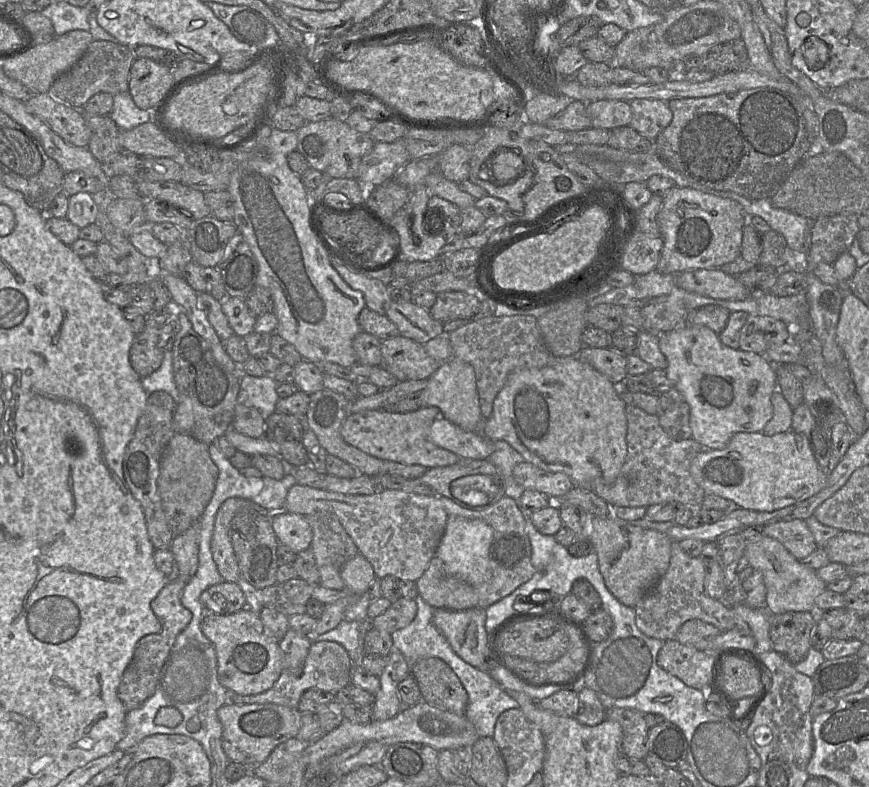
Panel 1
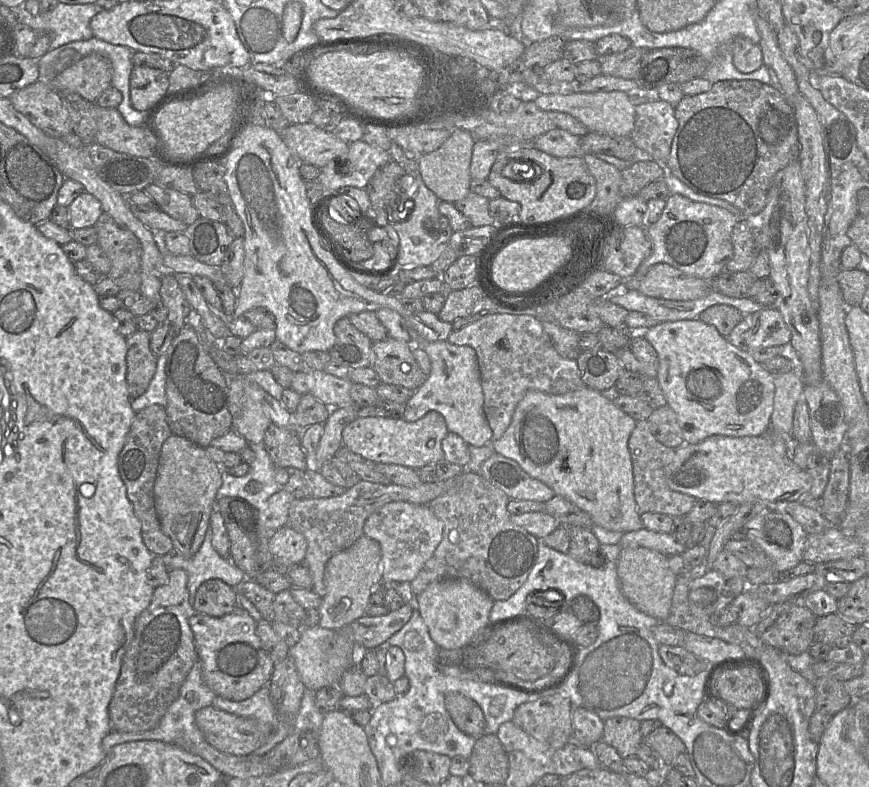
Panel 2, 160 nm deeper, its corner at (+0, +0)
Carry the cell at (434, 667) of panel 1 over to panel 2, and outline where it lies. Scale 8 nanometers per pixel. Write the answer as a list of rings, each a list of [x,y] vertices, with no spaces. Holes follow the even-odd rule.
[[[449,692],[444,702],[447,712],[459,730],[475,739],[485,734],[485,717],[474,700],[459,692]]]

